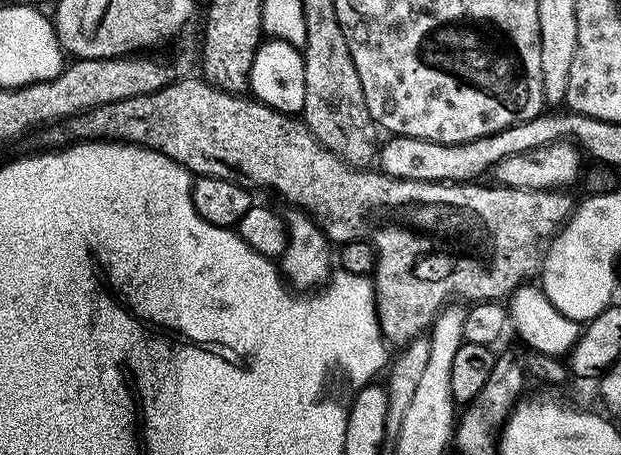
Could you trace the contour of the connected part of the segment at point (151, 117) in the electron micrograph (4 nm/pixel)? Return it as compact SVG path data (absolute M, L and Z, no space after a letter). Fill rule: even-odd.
M189 75L181 77L179 81L172 81L166 87L162 87L156 93L146 95L134 95L130 99L122 99L114 103L98 105L91 111L83 111L66 117L59 123L53 123L39 130L41 146L44 147L67 147L73 143L85 141L102 141L109 143L127 143L129 145L142 145L146 149L153 149L170 159L174 159L183 169L193 175L202 177L217 177L218 179L230 179L237 181L239 185L257 187L261 185L264 189L273 189L280 197L285 197L297 210L303 211L319 225L324 236L329 242L345 243L349 241L371 242L376 254L376 268L374 272L374 284L376 286L376 324L378 332L389 346L403 347L411 343L414 338L421 336L435 321L437 313L445 308L446 303L453 299L459 299L464 303L475 303L484 301L499 302L507 298L515 289L521 285L531 282L539 274L543 263L544 254L552 240L556 236L561 225L572 216L574 212L574 201L567 197L567 192L553 191L550 189L505 189L493 187L484 183L449 183L446 181L407 181L397 177L387 177L383 171L375 171L368 167L353 167L338 155L334 155L327 147L321 145L319 139L313 135L299 116L291 113L280 113L268 105L248 95L228 93L225 89L219 89L204 80L200 75Z

